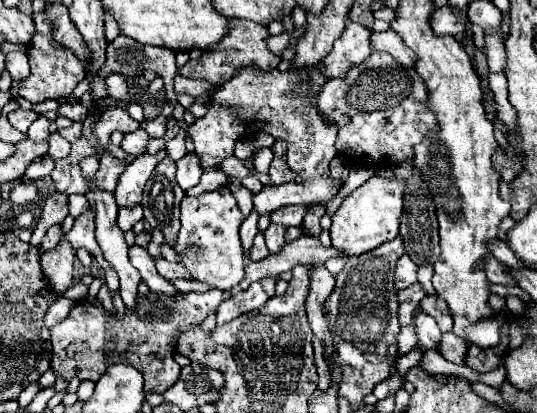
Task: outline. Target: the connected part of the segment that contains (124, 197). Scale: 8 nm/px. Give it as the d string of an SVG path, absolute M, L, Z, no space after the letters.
M166 148L158 150L156 154L136 156L126 166L126 170L122 172L122 176L118 180L116 192L114 192L114 198L116 198L118 206L136 206L136 204L140 204L144 184L148 182L148 178L152 174L152 170L156 168L156 164L160 160L164 160L164 156L166 156Z

